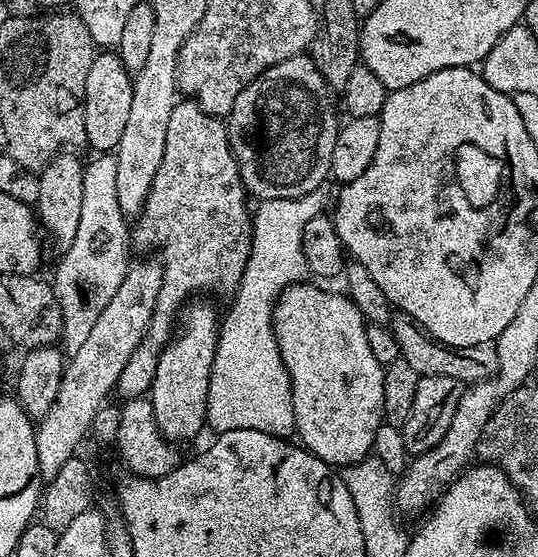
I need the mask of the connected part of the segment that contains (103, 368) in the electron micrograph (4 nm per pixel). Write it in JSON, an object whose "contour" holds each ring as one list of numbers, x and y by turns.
{"contour":[[142,258,139,264,134,262,129,265,119,290,93,324,89,337,82,343,80,350,73,352,65,361,60,390,48,414,44,414,44,418,37,421,34,434,36,458,38,474,43,481,56,478,60,466,75,459,77,452,74,451,81,446,82,435,85,432,87,435,93,429,99,408,111,399,112,393,117,389,120,370,124,370,128,358,132,358,132,350,136,350,136,346,146,336,162,289,161,259,146,259,150,258]]}

